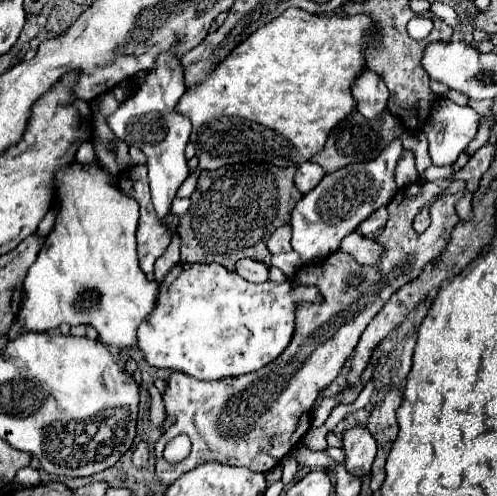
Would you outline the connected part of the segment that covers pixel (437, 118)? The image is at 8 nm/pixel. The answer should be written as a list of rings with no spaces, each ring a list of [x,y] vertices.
[[[439,99],[423,125],[429,139],[429,157],[437,167],[453,165],[469,145],[479,127],[479,115],[471,107],[461,107],[449,99]]]

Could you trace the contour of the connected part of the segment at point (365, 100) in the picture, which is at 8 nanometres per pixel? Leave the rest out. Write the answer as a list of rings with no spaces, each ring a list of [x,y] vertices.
[[[363,69],[357,75],[357,79],[351,87],[351,93],[357,103],[357,111],[363,113],[363,117],[377,119],[379,113],[387,109],[389,91],[387,91],[383,79],[371,69]]]

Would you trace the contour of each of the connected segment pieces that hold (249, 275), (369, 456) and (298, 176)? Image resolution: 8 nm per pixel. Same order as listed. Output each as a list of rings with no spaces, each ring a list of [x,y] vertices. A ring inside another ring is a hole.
[[[241,259],[235,263],[235,273],[241,275],[249,283],[263,283],[267,281],[269,267],[265,263],[257,263],[251,259]]]
[[[363,425],[345,431],[343,451],[345,451],[345,469],[351,475],[363,477],[371,473],[371,465],[377,455],[377,443]]]
[[[311,161],[299,163],[297,165],[297,173],[295,173],[295,185],[305,195],[317,185],[319,179],[323,179],[323,175],[325,175],[325,171],[319,165],[315,165]]]

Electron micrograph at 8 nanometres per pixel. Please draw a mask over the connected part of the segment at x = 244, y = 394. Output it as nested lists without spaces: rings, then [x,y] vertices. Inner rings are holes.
[[[421,181],[405,185],[387,205],[389,219],[385,229],[373,237],[383,247],[383,255],[377,265],[359,265],[349,253],[343,251],[331,253],[319,263],[303,265],[295,273],[293,285],[313,283],[319,287],[319,291],[323,291],[325,303],[295,305],[295,333],[291,343],[263,369],[219,381],[197,381],[185,373],[173,373],[167,381],[163,403],[167,415],[175,415],[175,425],[171,425],[161,435],[159,445],[155,445],[157,457],[163,457],[163,449],[169,439],[185,433],[191,439],[191,449],[207,447],[209,461],[215,459],[227,465],[247,467],[257,473],[273,469],[309,431],[311,407],[319,397],[319,391],[331,385],[341,373],[367,323],[379,313],[379,309],[383,309],[395,289],[403,287],[407,281],[413,281],[423,267],[433,261],[433,257],[439,257],[443,245],[447,245],[447,237],[451,237],[451,229],[459,223],[453,205],[461,197],[463,193],[439,197],[431,207],[431,225],[419,235],[413,229],[413,217],[429,201],[429,183]],[[347,273],[363,273],[365,279],[361,285],[349,287]]]

